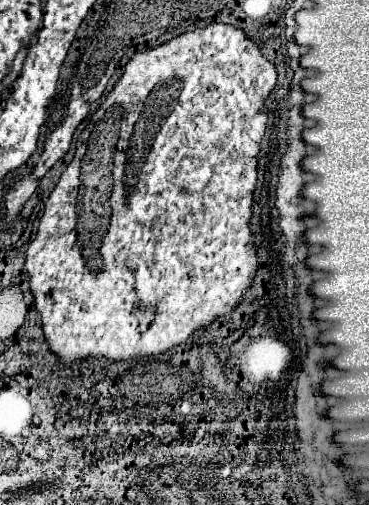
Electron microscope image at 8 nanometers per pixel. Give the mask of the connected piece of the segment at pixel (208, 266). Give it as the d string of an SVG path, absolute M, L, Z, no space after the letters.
M218 22L194 32L186 32L154 50L136 52L134 58L126 64L124 76L106 96L104 104L96 110L90 124L82 130L76 144L76 154L62 174L60 182L52 190L38 226L38 234L26 252L30 288L36 300L36 310L44 322L42 328L46 342L64 364L92 356L104 356L108 360L128 360L140 354L166 352L180 342L186 342L196 328L210 326L214 318L226 316L238 306L238 298L242 300L242 292L246 292L246 288L252 284L252 278L258 270L248 220L252 216L252 194L258 176L258 150L266 130L264 100L274 86L276 70L262 56L258 46L242 30Z

